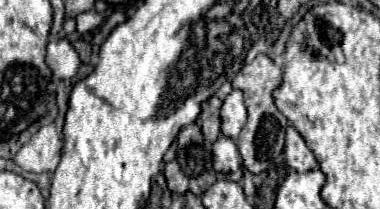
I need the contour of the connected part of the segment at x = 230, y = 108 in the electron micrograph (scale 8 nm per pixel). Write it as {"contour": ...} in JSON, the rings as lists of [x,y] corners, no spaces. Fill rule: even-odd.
{"contour":[[[234,89],[222,105],[220,111],[222,117],[222,133],[230,139],[236,139],[240,135],[240,129],[246,123],[246,107],[244,107],[244,99],[242,93],[238,89]]]}

